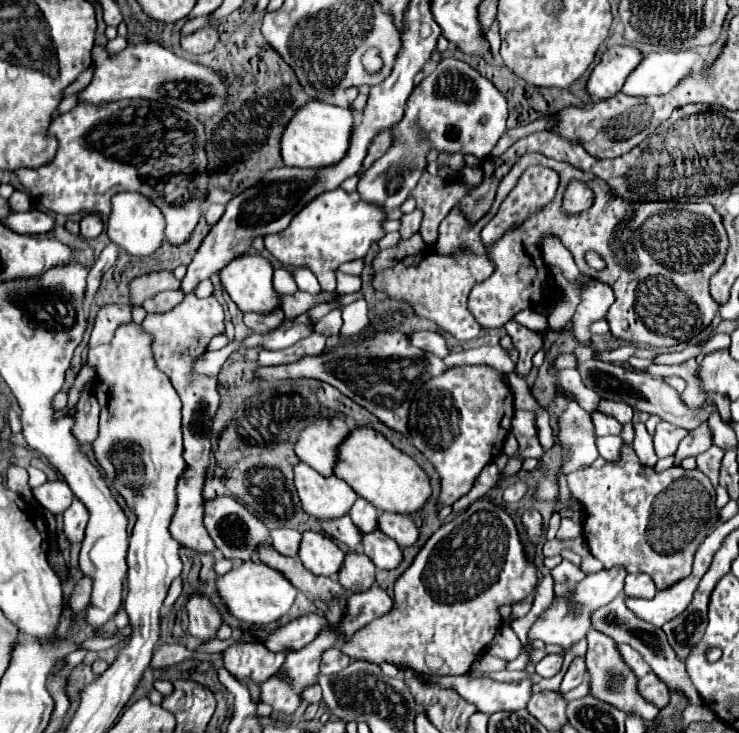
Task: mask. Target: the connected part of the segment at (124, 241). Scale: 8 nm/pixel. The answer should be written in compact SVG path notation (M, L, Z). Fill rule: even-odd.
M124 191L114 195L112 199L112 211L106 221L106 235L110 237L112 243L116 243L120 249L128 251L130 255L136 257L146 257L152 255L164 241L164 215L160 209L146 199L144 195L138 195L136 191Z

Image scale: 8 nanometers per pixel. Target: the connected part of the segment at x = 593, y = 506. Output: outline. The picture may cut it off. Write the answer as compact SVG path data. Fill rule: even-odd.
M624 445L618 463L606 463L602 469L582 469L568 477L568 489L584 507L584 539L590 553L604 563L604 569L624 567L626 573L648 573L658 591L672 587L678 579L684 579L692 571L692 557L704 537L718 521L718 509L714 505L716 491L706 475L700 471L684 471L682 467L670 467L656 473L650 467L638 463L632 447Z

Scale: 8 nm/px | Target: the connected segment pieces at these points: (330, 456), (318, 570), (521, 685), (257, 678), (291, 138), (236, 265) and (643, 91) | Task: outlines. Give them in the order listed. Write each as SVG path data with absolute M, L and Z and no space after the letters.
M340 417L314 419L308 423L294 443L296 457L322 475L332 475L336 463L336 447L348 435L348 425Z
M304 531L298 557L302 565L314 575L330 577L338 573L344 553L328 535L316 531Z
M422 675L442 687L456 689L464 699L474 703L478 711L496 713L496 711L514 711L526 707L532 691L530 679L518 683L496 683L490 679L468 679L466 675L460 677L432 677Z
M260 643L232 645L224 651L224 667L248 687L252 703L260 701L260 685L282 667L284 659L284 653L272 653Z
M312 99L310 103L302 105L294 113L290 123L286 125L286 131L280 143L280 155L282 155L284 165L288 167L326 167L326 165L338 163L348 149L352 125L354 121L352 121L350 109L342 109L336 105Z
M242 255L220 271L222 285L242 313L274 311L280 307L280 295L272 285L272 265L260 255Z
M664 51L648 53L642 63L626 79L622 93L632 97L664 95L696 65L698 55L692 51Z

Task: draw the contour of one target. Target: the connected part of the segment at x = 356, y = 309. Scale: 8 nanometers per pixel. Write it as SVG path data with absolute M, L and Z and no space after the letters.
M360 299L360 301L350 303L348 307L344 307L342 309L342 319L344 319L344 325L342 325L340 335L338 335L340 341L358 335L362 331L362 327L368 323L368 307L366 307L366 301Z

